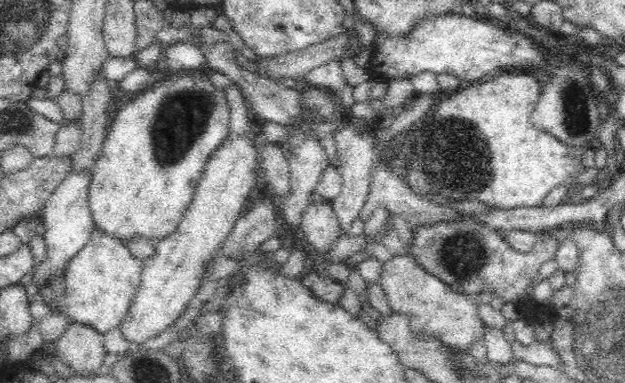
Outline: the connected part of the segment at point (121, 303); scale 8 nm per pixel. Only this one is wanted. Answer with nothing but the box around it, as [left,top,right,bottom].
[62,228,143,336]

